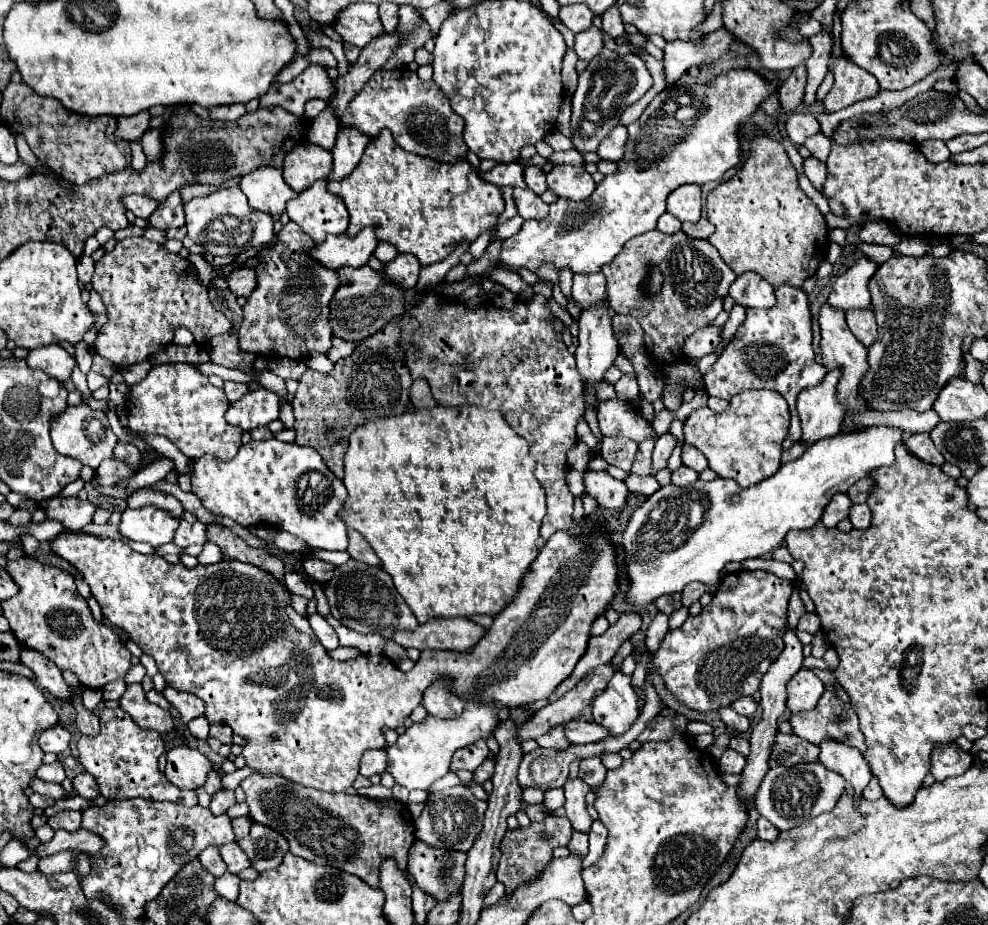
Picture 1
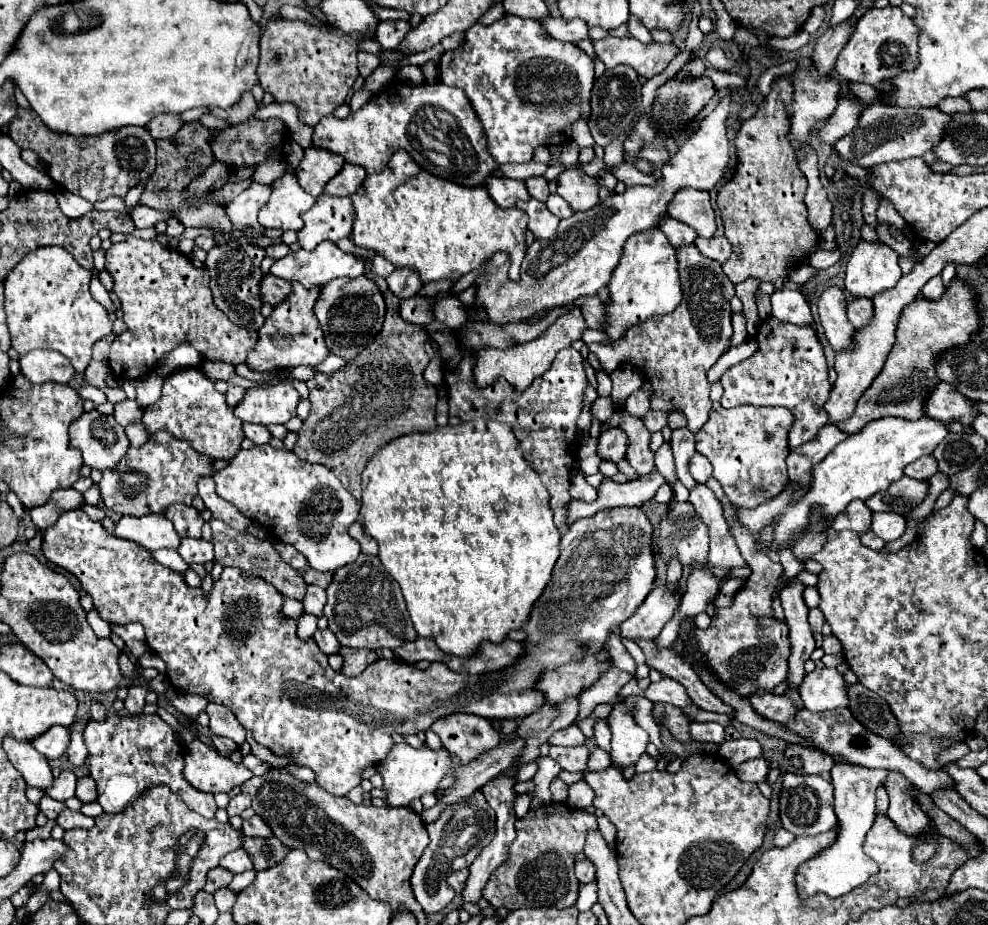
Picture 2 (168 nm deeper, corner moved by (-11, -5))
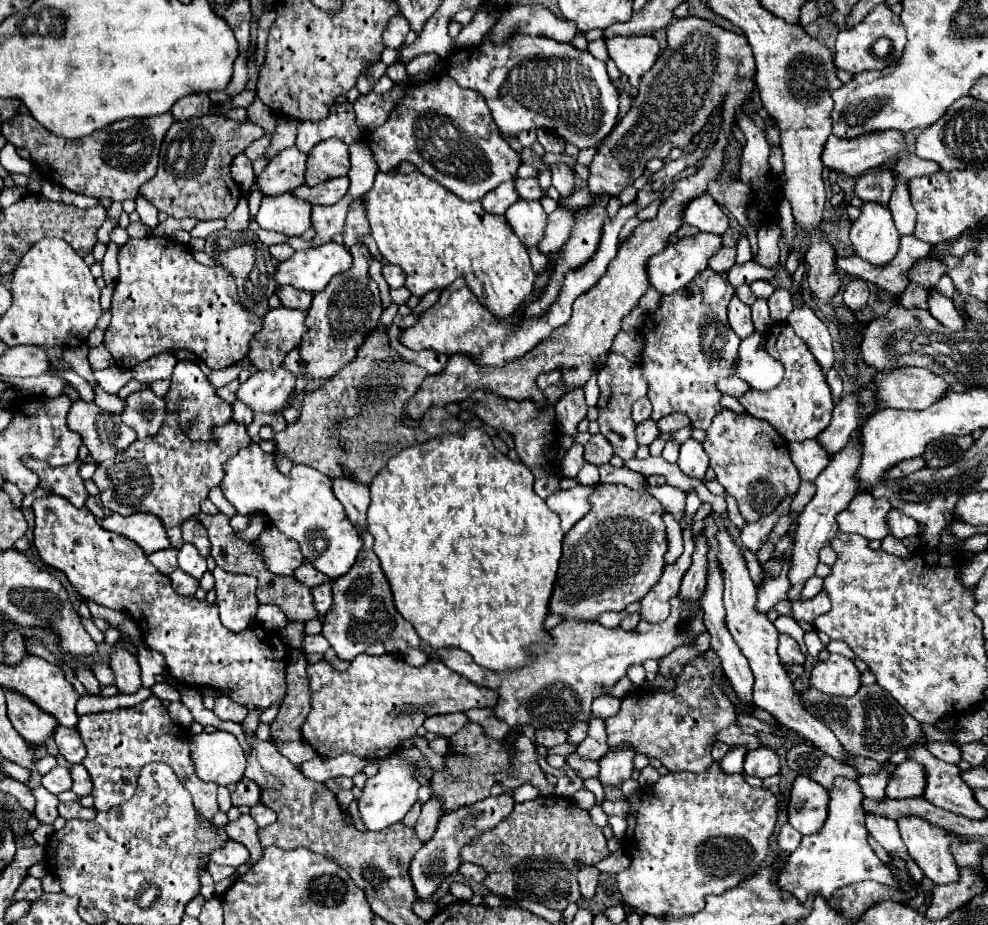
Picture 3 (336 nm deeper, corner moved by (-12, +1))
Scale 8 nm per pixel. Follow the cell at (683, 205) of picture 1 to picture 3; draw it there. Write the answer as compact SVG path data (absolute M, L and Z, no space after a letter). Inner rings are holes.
M704 194L700 198L694 198L684 208L684 222L690 226L696 226L700 232L724 234L730 220L722 212L722 208L712 200L712 196Z

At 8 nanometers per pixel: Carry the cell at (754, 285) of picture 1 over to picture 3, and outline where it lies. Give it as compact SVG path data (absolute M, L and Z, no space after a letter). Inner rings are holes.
M806 304L792 310L792 314L788 316L788 324L808 344L808 350L820 364L822 372L828 372L834 364L834 350L826 324Z

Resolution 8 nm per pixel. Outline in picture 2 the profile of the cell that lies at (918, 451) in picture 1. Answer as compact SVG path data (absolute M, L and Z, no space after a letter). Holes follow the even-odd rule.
M921 456L921 460L911 462L905 468L905 474L915 478L915 480L929 480L933 474L937 472L937 464L935 464L935 456Z

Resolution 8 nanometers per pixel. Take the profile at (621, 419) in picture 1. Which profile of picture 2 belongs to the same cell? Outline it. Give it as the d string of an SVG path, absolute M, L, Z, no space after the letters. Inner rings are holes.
M609 428L599 436L599 456L605 460L619 462L627 452L627 436L619 432L619 428Z

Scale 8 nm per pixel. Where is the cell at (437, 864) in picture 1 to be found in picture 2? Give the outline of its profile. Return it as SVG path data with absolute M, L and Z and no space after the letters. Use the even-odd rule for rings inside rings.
M463 868L459 872L451 872L451 876L447 876L447 884L455 890L455 892L461 892L465 882L467 882L467 876L469 876L469 868Z

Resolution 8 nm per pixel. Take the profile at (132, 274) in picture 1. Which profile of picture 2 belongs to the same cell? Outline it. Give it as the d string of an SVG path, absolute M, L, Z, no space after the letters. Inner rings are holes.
M129 236L125 242L113 244L107 250L105 270L113 278L113 292L121 300L123 320L127 324L127 330L113 340L111 354L109 354L109 366L111 366L113 374L119 380L139 378L141 374L149 372L167 352L171 352L175 346L179 346L183 342L193 342L197 346L197 350L201 352L201 356L207 358L207 360L227 362L227 364L233 364L233 366L245 362L247 352L257 342L257 332L235 326L213 304L213 296L211 296L211 290L209 290L209 272L207 272L207 268L205 266L195 268L187 256L179 254L173 248L161 246L157 240L141 240L141 238Z

